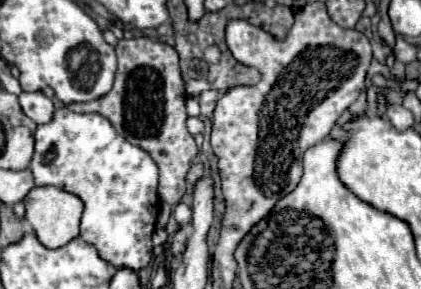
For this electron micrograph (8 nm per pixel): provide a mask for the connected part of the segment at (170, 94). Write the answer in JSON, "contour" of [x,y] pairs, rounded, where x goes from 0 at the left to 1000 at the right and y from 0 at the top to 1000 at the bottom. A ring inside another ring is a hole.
{"contour":[[[344,125],[316,131],[316,138],[287,138],[273,159],[273,173],[278,173],[283,235],[273,256],[268,304],[230,346],[216,346],[207,360],[164,360],[159,374],[173,388],[235,388],[235,394],[245,394],[249,408],[264,415],[264,429],[273,436],[273,450],[287,471],[297,471],[311,498],[349,519],[359,533],[359,547],[368,554],[368,567],[378,574],[378,685],[382,685],[382,699],[416,713],[416,706],[425,706],[430,678],[439,671],[439,609],[449,595],[454,554],[468,540],[468,498],[439,443],[439,415],[444,415],[439,339],[444,332],[439,332],[435,270],[425,249],[420,173],[401,152],[382,152],[382,145],[344,131]]]}

